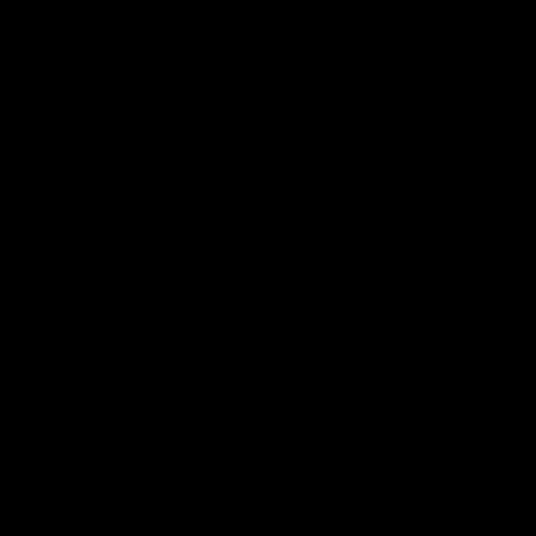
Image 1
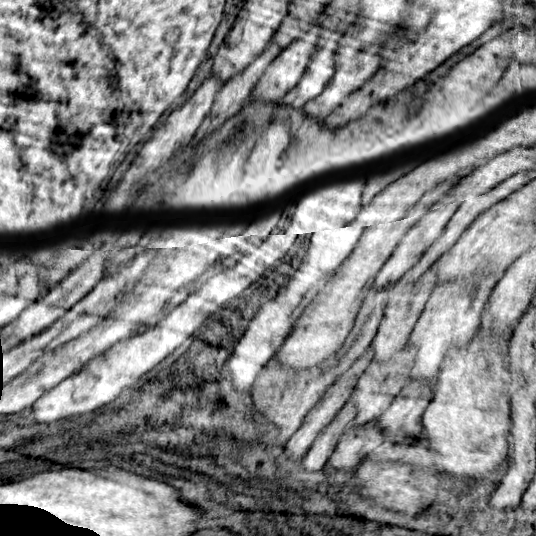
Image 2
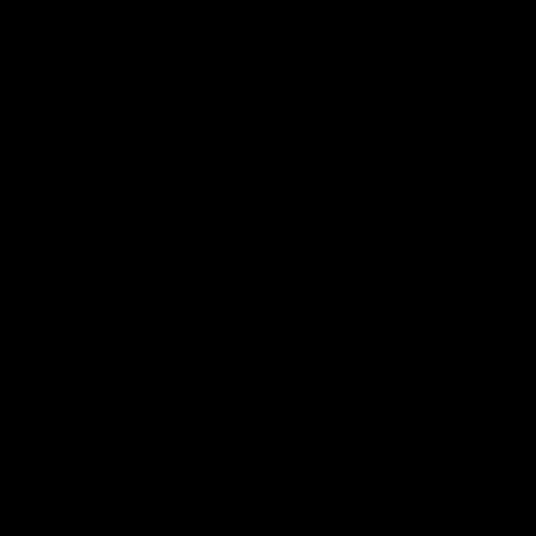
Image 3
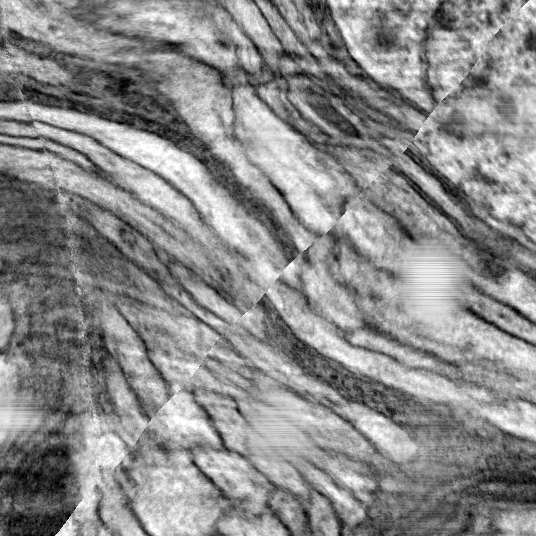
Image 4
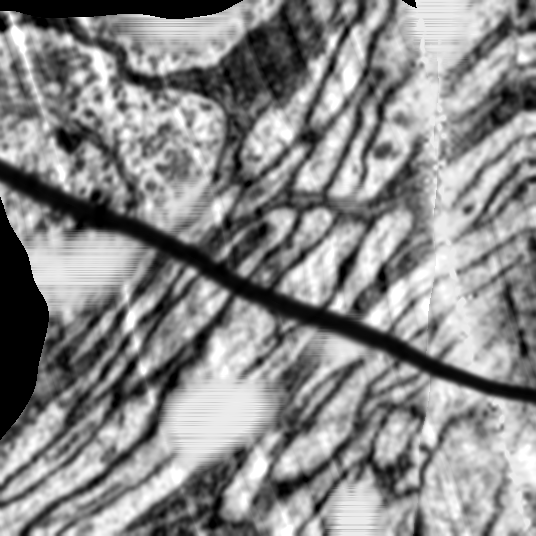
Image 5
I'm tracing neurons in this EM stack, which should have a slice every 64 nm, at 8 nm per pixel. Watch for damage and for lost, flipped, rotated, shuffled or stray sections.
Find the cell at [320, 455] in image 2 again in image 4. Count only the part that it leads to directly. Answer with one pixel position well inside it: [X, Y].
[323, 524]

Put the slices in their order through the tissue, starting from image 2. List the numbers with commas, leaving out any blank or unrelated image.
2, 5, 4

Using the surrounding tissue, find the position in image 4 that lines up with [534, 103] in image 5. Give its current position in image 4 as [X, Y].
[10, 99]

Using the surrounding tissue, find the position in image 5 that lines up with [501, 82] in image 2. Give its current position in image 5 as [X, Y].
[501, 84]

